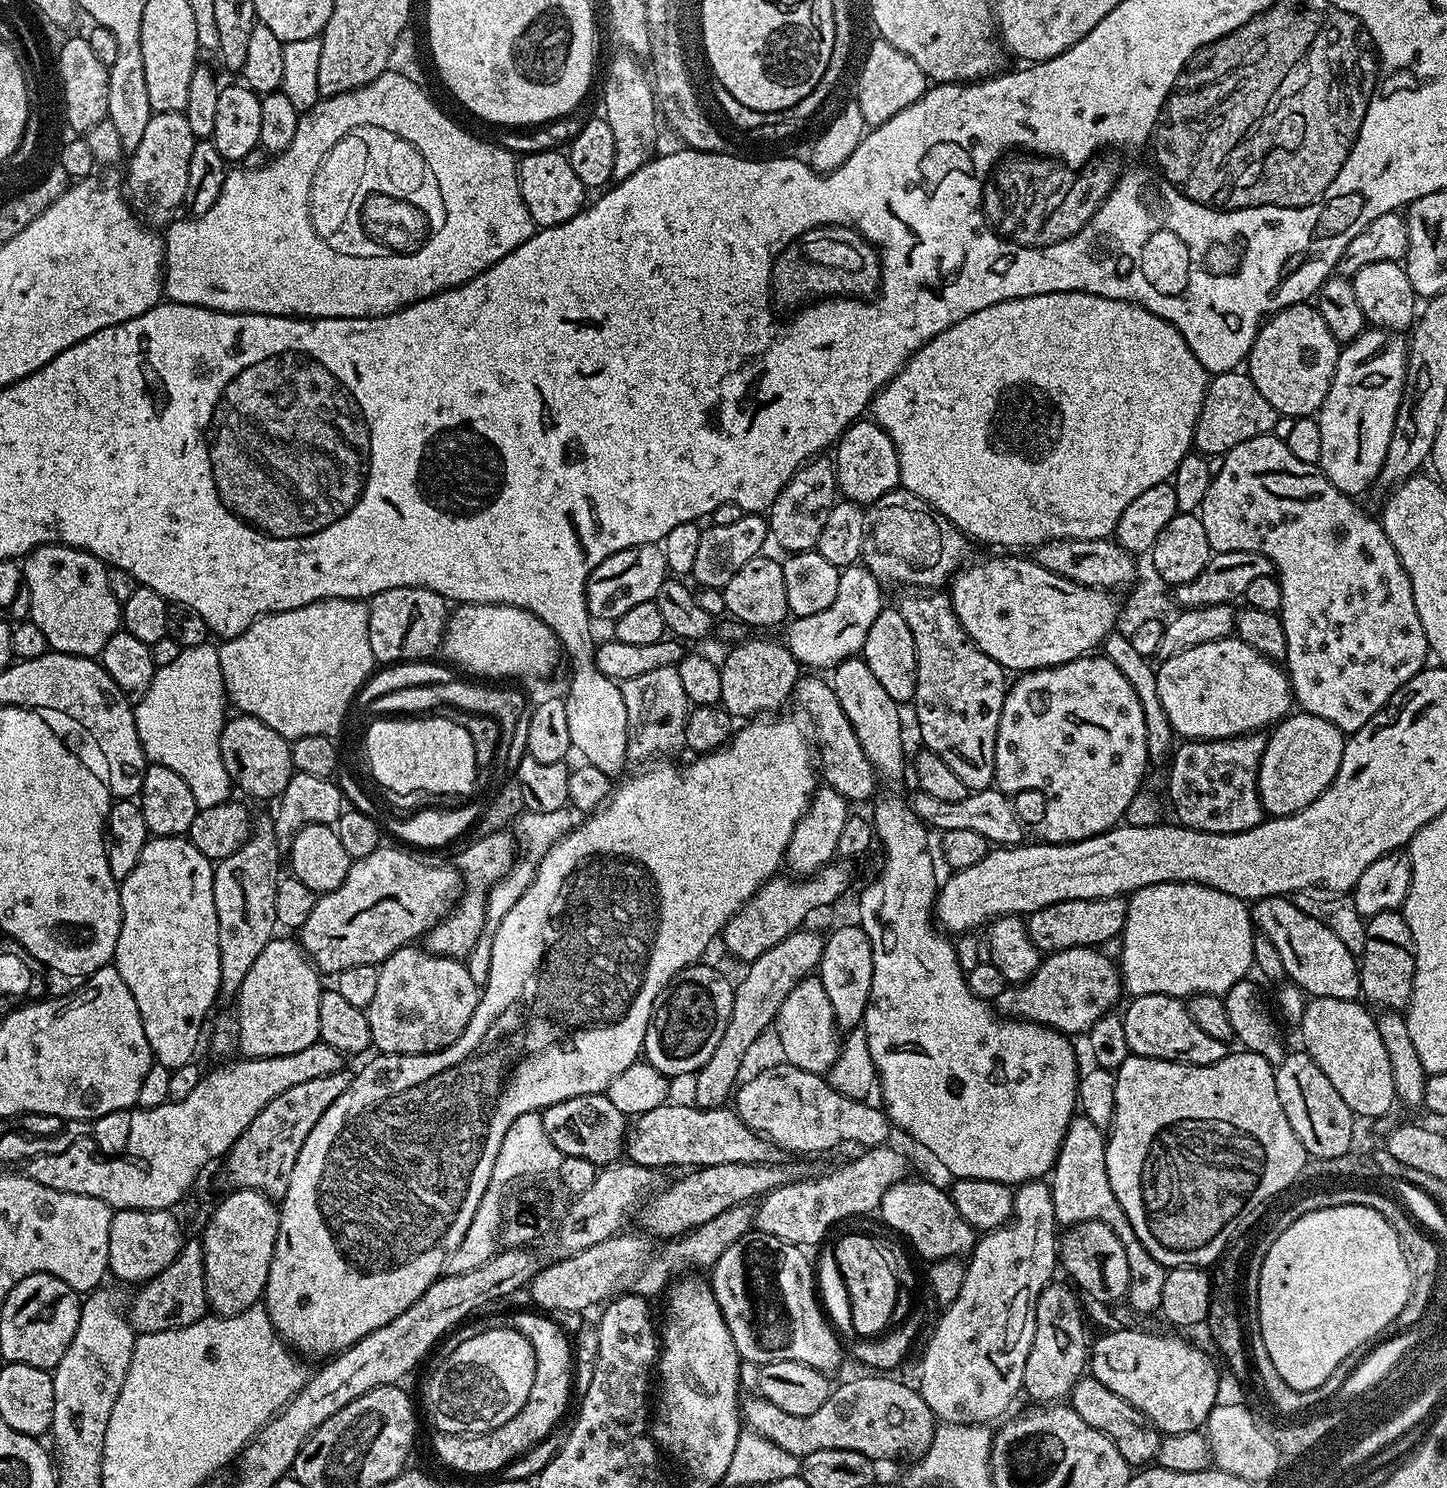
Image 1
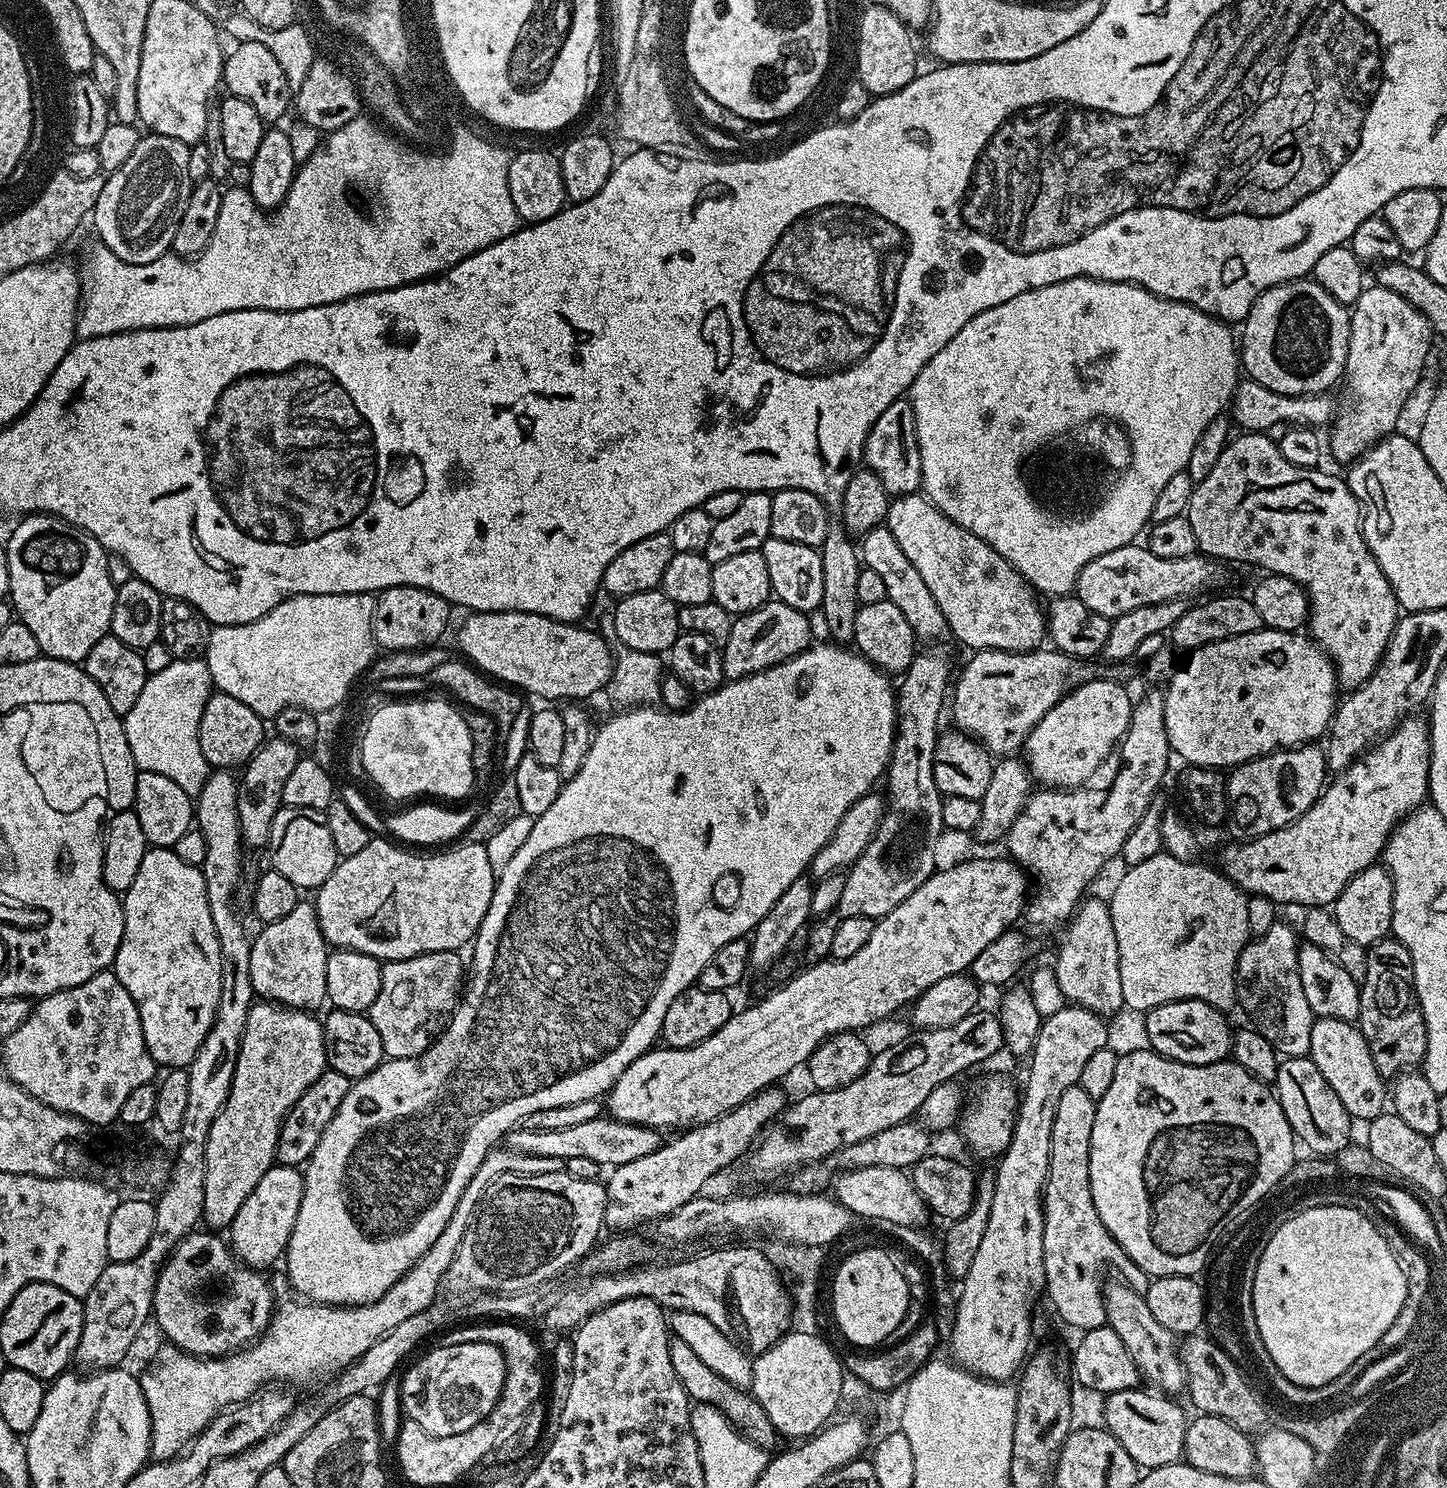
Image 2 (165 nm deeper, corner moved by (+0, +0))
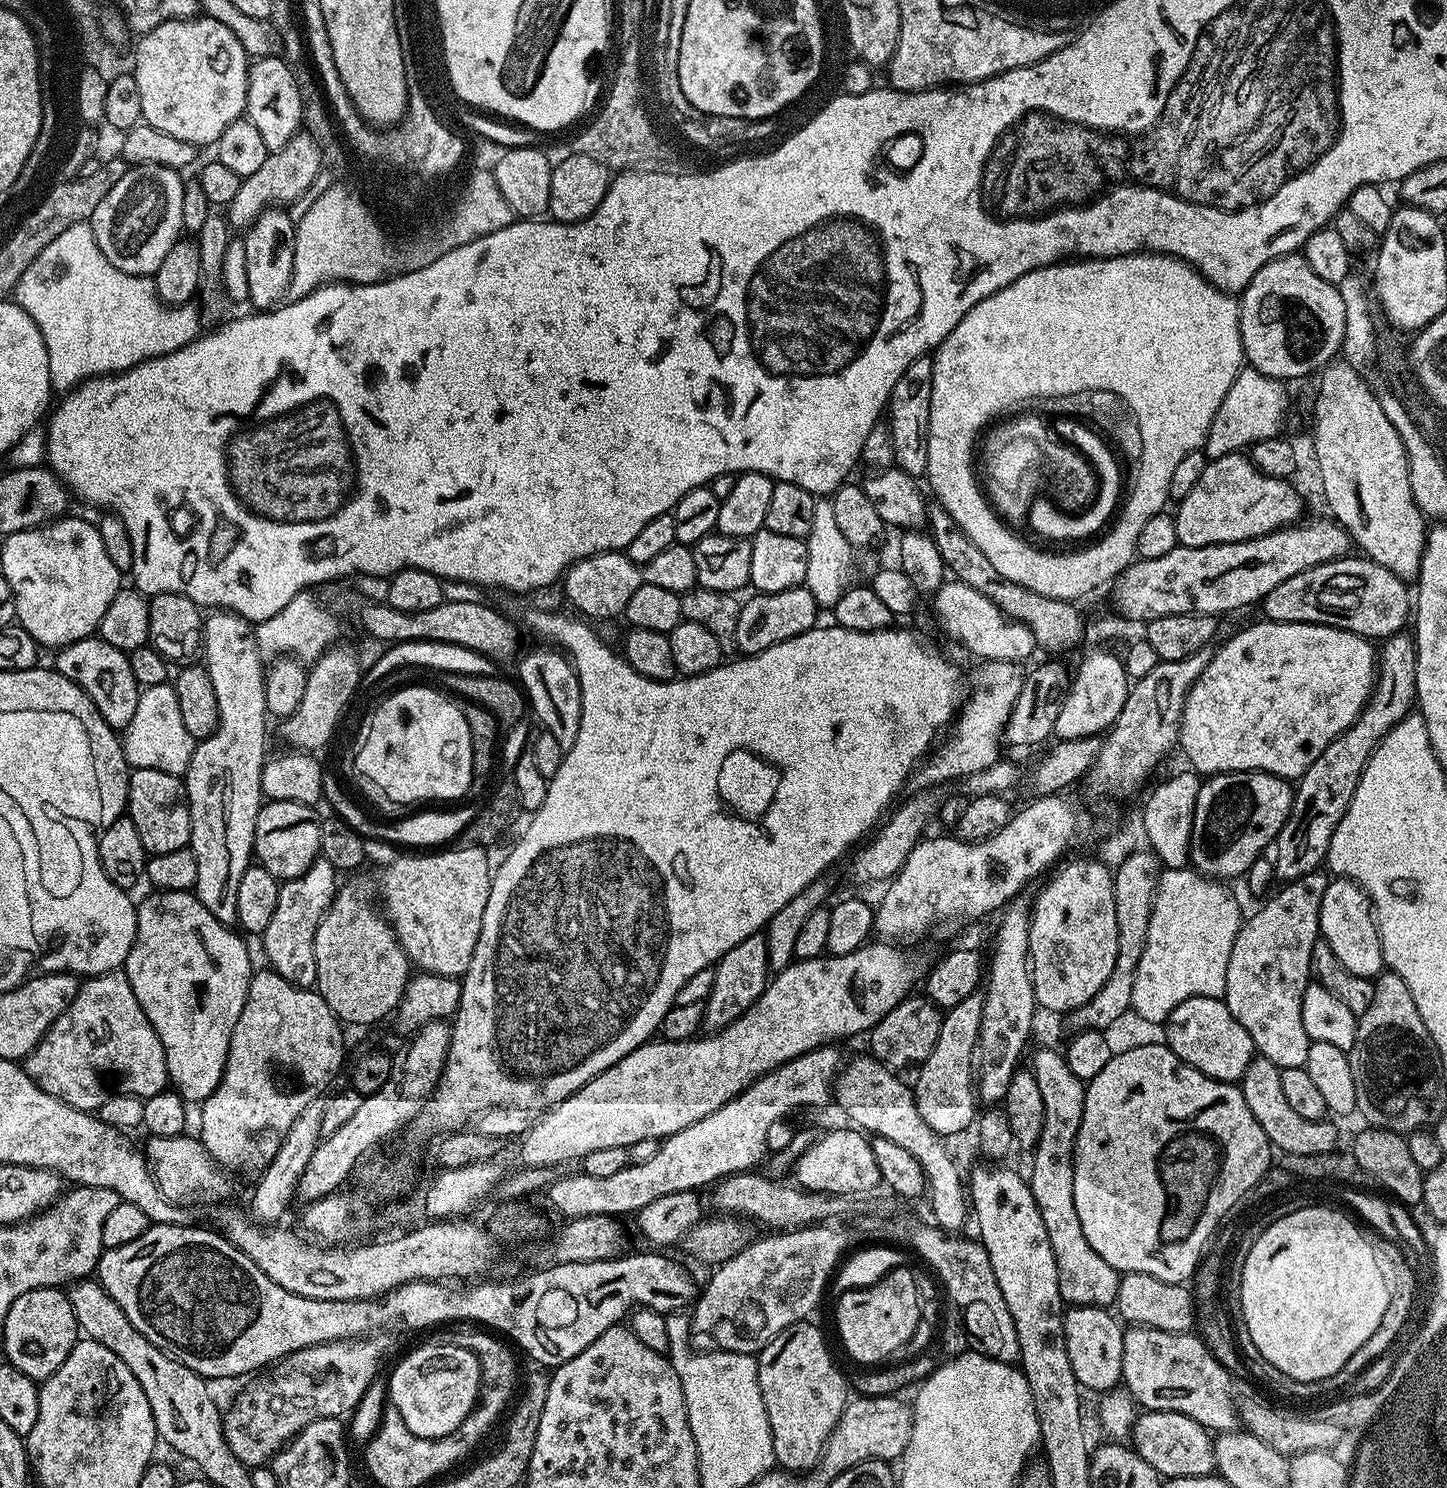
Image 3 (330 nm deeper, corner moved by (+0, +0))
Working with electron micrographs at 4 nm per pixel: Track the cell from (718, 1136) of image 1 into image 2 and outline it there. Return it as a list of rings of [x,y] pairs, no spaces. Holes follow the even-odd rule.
[[[597,1118],[581,1122],[579,1126],[566,1126],[566,1130],[528,1130],[520,1126],[508,1133],[506,1144],[513,1152],[524,1152],[528,1156],[558,1158],[565,1162],[570,1158],[590,1158],[590,1162],[598,1162],[613,1170],[623,1163],[637,1161],[646,1154],[658,1151],[662,1145],[660,1136],[661,1133],[655,1128],[611,1118]]]

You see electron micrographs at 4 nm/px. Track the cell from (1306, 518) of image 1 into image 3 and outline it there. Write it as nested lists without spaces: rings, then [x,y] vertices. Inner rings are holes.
[[[1240,452],[1209,460],[1206,470],[1202,470],[1202,478],[1194,482],[1190,494],[1175,505],[1177,545],[1201,548],[1253,540],[1297,523],[1304,504],[1288,483],[1287,479],[1262,474],[1249,457]]]

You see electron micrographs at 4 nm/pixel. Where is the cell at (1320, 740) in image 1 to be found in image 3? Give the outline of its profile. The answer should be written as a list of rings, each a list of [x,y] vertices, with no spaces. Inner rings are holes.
[[[1221,772],[1212,774],[1201,783],[1198,790],[1197,802],[1193,808],[1193,828],[1192,837],[1189,840],[1189,861],[1191,867],[1199,872],[1201,876],[1210,876],[1221,882],[1232,882],[1235,876],[1243,877],[1248,872],[1252,863],[1265,855],[1264,847],[1271,845],[1275,841],[1276,836],[1282,830],[1283,824],[1287,820],[1287,816],[1291,812],[1291,804],[1293,798],[1293,785],[1287,780],[1283,780],[1281,776],[1275,776],[1273,772]]]

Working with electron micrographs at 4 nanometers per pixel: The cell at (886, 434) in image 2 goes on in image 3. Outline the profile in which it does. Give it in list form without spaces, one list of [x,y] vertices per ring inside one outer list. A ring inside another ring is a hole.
[[[925,354],[912,360],[910,366],[906,366],[902,378],[894,382],[886,409],[886,423],[894,438],[895,467],[917,478],[923,477],[928,471],[928,423],[932,409],[933,378],[931,355]]]

